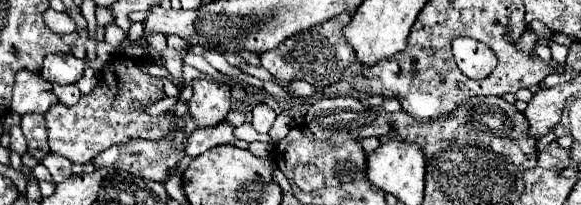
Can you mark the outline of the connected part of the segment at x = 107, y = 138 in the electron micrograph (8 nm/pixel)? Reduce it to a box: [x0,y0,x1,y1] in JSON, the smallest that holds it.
[45,52,171,164]

